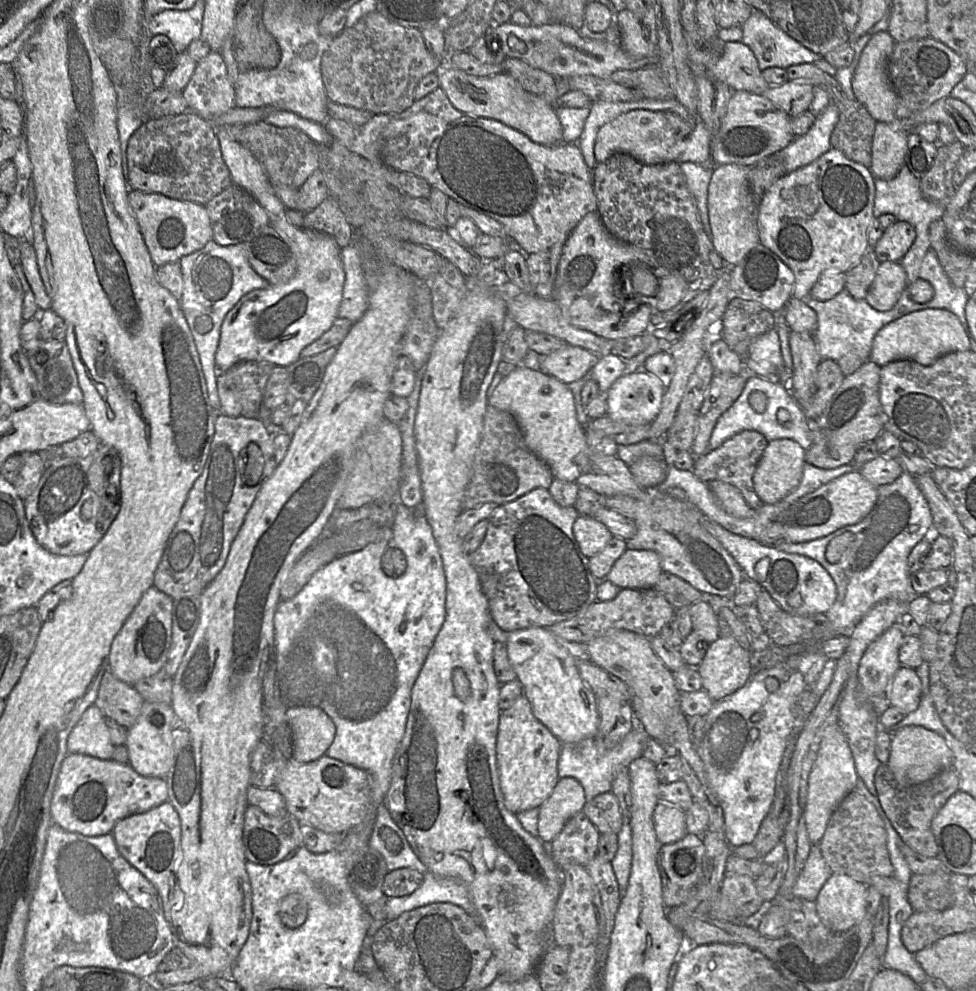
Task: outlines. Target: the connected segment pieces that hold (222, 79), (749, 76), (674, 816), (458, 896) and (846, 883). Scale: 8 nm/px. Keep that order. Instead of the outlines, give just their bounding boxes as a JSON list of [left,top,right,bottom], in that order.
[[182,51,235,122],[690,41,771,94],[653,802,688,844],[366,871,476,937],[815,873,867,932]]

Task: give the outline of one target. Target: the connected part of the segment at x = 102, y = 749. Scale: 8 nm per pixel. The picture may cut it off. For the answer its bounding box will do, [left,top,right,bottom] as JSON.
[68,704,115,759]

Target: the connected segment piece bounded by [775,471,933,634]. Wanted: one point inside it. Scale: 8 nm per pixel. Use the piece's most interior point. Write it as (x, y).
(868, 561)

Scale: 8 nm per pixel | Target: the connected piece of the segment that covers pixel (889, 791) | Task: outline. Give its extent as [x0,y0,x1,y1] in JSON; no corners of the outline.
[874,764,959,858]

